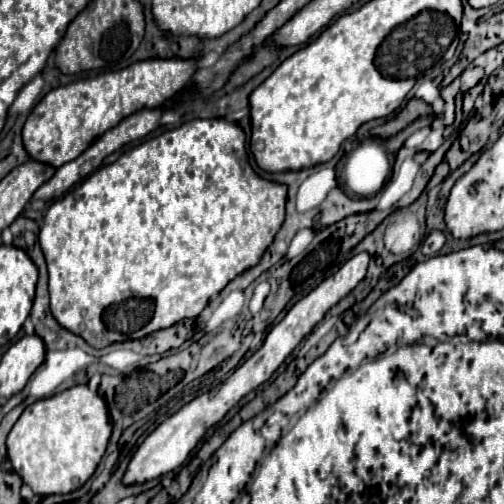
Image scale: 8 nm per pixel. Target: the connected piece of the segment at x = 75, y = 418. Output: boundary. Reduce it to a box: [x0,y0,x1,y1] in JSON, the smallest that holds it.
[6,386,111,494]

